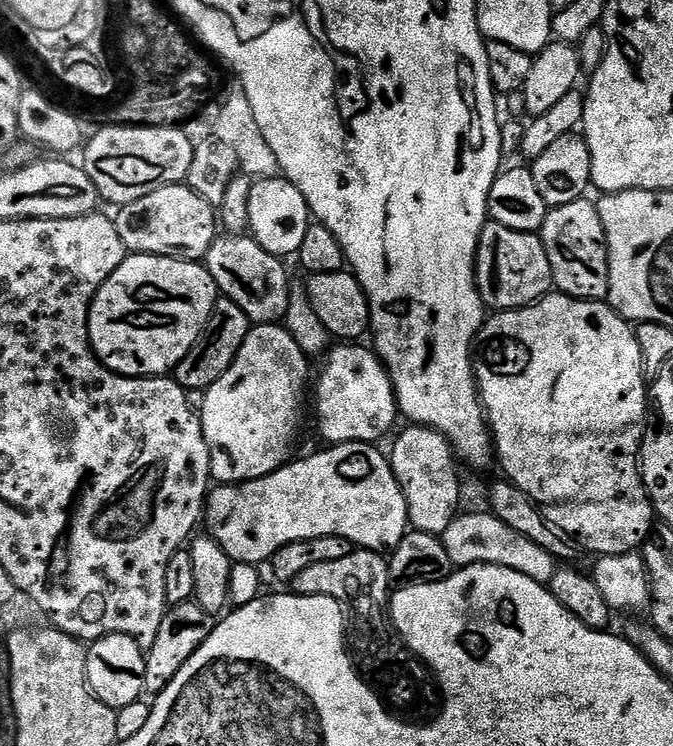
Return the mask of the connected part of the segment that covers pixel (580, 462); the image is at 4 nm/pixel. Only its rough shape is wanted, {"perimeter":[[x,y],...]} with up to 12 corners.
{"perimeter":[[549,294],[489,315],[503,475],[600,556],[637,551],[650,388],[633,325]]}

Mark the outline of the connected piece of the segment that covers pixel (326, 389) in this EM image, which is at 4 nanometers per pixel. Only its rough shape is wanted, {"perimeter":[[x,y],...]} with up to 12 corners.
{"perimeter":[[340,342],[315,377],[325,445],[380,442],[398,421],[380,357]]}

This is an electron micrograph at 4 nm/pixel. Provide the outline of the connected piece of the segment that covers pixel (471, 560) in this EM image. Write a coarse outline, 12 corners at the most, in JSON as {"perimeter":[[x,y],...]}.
{"perimeter":[[491,511],[442,534],[456,568],[493,564],[547,586],[558,567]]}

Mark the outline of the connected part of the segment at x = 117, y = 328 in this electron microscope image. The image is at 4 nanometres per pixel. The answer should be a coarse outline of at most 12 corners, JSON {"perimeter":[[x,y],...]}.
{"perimeter":[[125,255],[92,300],[92,350],[168,376],[217,299],[203,263]]}

